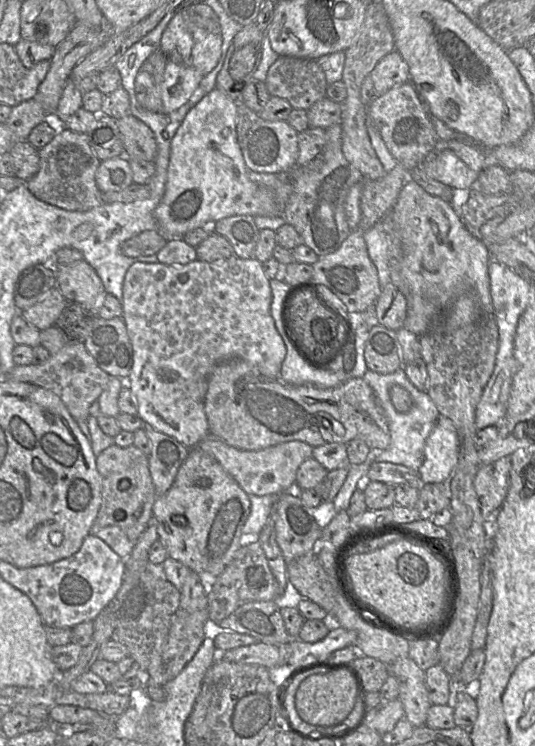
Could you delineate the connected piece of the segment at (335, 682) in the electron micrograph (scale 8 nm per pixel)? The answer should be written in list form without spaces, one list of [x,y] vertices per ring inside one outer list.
[[[346,670],[324,671],[307,677],[295,694],[295,708],[299,717],[315,726],[333,726],[350,714],[355,704],[355,682]]]

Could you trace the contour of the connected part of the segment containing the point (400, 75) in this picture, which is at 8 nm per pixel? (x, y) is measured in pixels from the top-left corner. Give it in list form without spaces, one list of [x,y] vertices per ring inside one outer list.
[[[393,50],[384,56],[371,72],[376,97],[394,86],[410,81],[409,66],[404,58]]]

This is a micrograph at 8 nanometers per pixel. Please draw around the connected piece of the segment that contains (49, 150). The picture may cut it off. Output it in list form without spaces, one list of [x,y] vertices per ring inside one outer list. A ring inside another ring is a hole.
[[[59,129],[55,137],[38,151],[39,171],[27,182],[40,201],[69,211],[88,211],[102,205],[102,192],[95,181],[100,160],[92,151],[85,133]]]

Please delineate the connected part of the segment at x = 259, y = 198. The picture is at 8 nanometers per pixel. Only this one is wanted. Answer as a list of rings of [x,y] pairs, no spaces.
[[[213,89],[210,93],[204,96],[194,107],[192,107],[186,114],[183,122],[177,129],[175,135],[170,141],[170,157],[168,165],[168,175],[165,188],[165,194],[162,201],[159,203],[154,211],[154,216],[157,221],[158,231],[164,235],[167,240],[181,238],[185,233],[203,227],[206,222],[216,222],[220,219],[235,216],[235,215],[251,215],[255,216],[281,216],[281,204],[278,202],[274,194],[265,186],[252,181],[248,174],[248,167],[245,164],[244,157],[237,137],[236,130],[236,117],[237,117],[237,103],[230,98],[227,94],[219,89]]]

